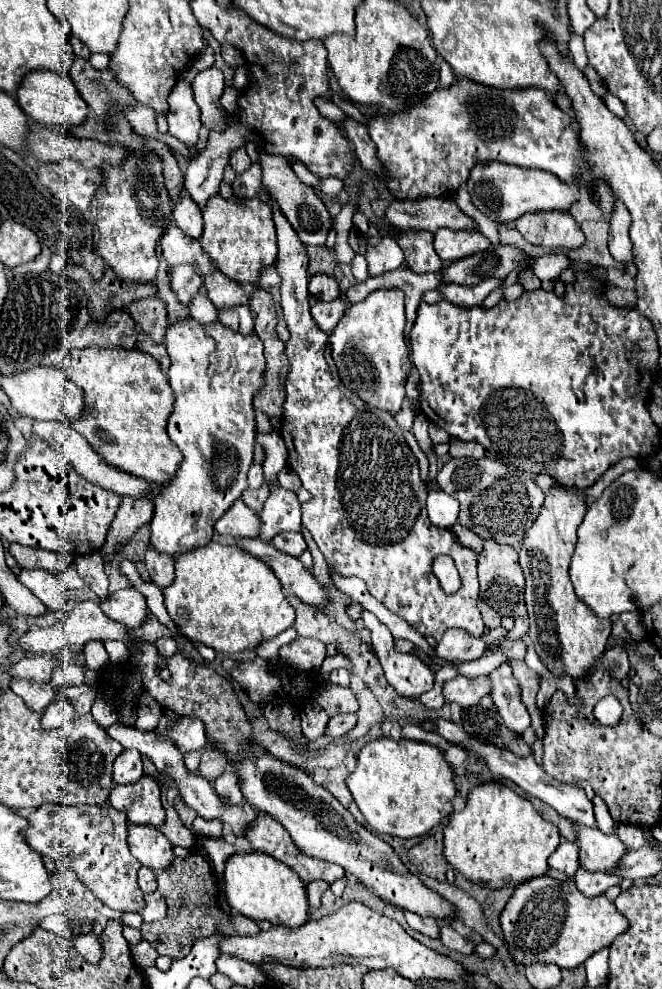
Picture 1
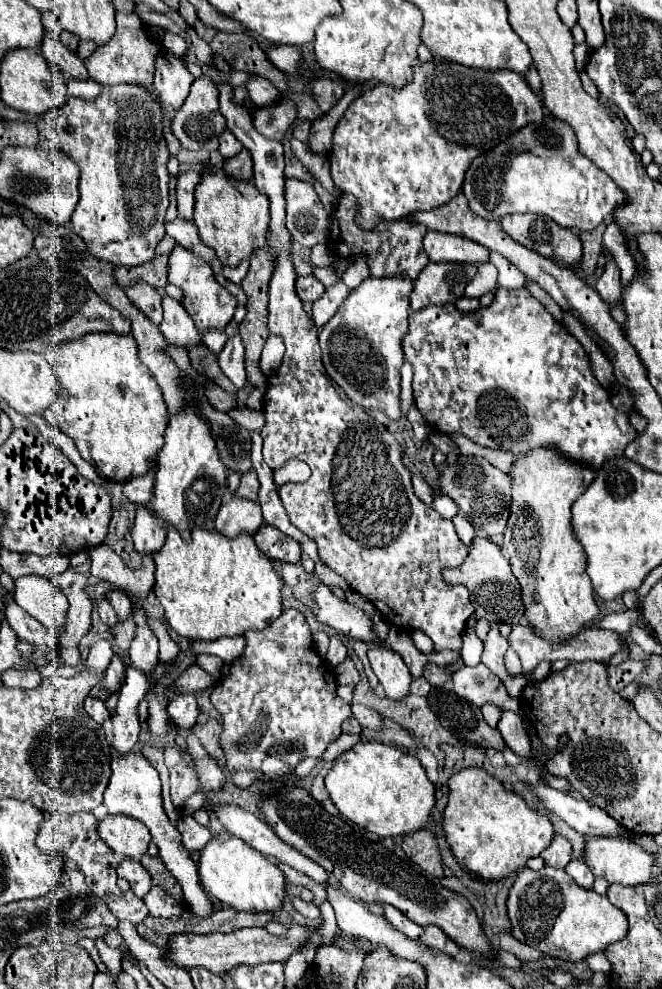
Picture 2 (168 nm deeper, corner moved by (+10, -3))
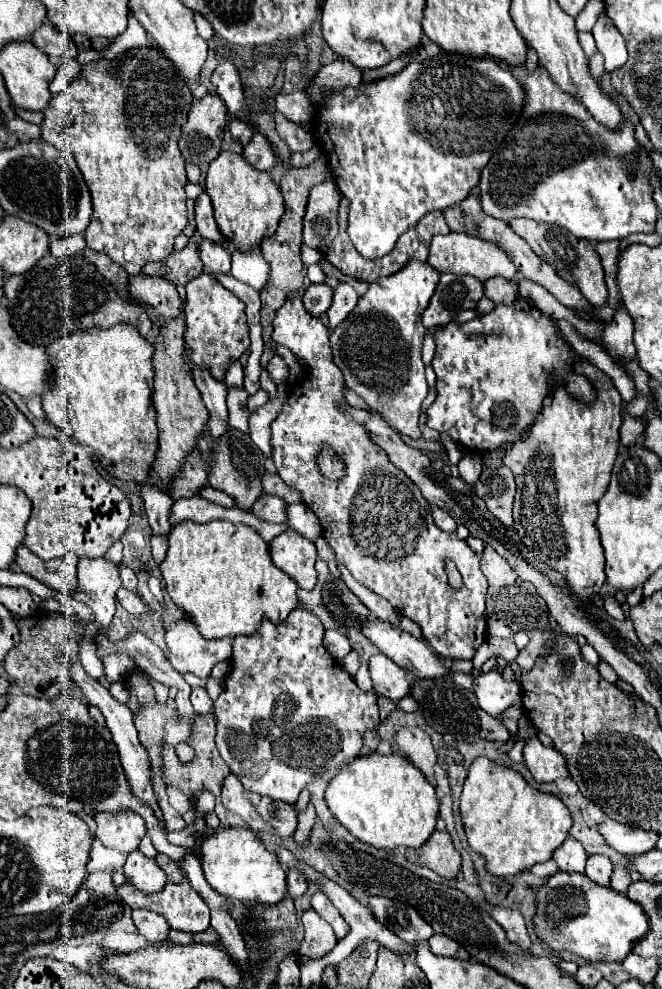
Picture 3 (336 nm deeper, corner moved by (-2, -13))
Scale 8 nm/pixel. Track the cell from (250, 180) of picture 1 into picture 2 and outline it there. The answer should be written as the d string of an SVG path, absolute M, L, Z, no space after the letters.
M242 149L242 153L238 153L236 157L226 159L224 171L232 179L236 179L236 181L250 181L252 179L252 159L250 159L250 153L246 149Z

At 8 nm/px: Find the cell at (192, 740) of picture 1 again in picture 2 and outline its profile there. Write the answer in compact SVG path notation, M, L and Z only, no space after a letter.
M190 693L178 695L172 703L168 703L168 713L176 727L192 729L198 719L198 705L196 705L194 695L190 695Z

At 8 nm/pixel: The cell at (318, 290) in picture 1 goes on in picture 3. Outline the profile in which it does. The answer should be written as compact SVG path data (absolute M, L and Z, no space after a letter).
M326 283L320 285L310 285L302 297L304 307L310 315L320 317L328 311L328 307L332 305L332 289Z

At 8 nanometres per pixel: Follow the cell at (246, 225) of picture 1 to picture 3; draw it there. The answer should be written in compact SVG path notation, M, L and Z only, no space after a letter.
M220 151L220 155L210 163L204 185L208 197L212 199L214 217L222 231L228 237L228 245L234 245L242 251L260 245L262 237L272 235L284 215L284 199L280 187L266 171L252 169L244 161L242 153Z

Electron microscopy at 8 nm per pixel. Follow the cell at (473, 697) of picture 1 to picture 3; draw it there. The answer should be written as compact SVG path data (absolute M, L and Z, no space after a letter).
M492 671L476 677L474 693L478 697L480 707L492 717L498 717L512 705L520 703L522 689L516 681L506 681L498 671Z

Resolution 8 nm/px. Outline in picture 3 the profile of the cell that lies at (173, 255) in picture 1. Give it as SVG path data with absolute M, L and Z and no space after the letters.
M202 273L186 283L186 363L192 367L204 367L212 377L224 379L224 373L232 359L238 359L250 347L248 323L244 303L222 287L212 275Z

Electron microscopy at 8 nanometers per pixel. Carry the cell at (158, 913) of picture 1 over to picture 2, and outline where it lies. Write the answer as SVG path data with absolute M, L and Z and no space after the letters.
M152 887L144 897L144 903L152 917L176 917L180 915L180 907L172 897L168 897L160 887Z

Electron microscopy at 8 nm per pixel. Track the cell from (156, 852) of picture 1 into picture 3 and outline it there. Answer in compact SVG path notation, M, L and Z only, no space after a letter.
M96 813L96 837L104 847L120 853L138 849L140 839L146 835L146 823L138 813Z

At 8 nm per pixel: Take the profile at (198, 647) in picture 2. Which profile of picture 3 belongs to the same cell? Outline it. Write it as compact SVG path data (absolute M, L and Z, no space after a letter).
M190 617L168 625L164 639L172 667L178 673L194 673L200 679L208 679L212 667L232 655L232 639L204 639Z

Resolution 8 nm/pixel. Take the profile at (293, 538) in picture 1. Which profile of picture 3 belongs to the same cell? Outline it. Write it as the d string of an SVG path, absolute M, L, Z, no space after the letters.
M292 529L280 533L270 543L270 555L278 569L288 573L300 589L312 591L316 585L316 545Z

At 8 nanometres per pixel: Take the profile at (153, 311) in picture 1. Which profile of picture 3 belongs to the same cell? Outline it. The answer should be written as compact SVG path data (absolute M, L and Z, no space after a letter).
M128 277L128 291L136 301L154 307L162 317L176 317L176 313L180 313L180 297L176 285L164 277Z

